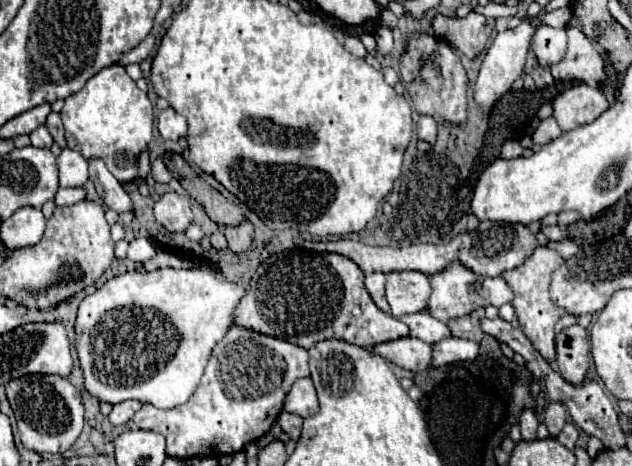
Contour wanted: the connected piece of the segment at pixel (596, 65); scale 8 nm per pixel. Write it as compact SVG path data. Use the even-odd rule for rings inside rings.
M569 28L567 34L569 34L569 50L565 58L551 68L553 78L581 80L587 86L601 86L607 78L603 56L579 28Z

